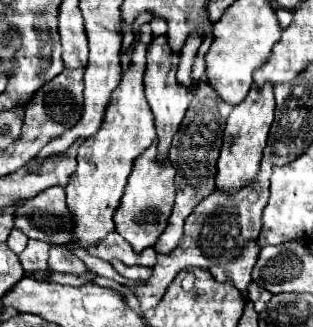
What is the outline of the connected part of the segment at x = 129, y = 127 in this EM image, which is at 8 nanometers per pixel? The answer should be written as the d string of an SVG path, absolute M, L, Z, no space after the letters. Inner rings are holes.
M142 24L140 42L130 58L128 72L122 76L118 88L112 92L110 106L106 108L104 122L98 134L90 136L78 150L78 168L70 176L70 182L66 184L66 206L74 220L72 240L64 244L64 248L70 254L78 248L88 250L90 246L94 246L94 242L102 242L106 234L114 232L112 216L120 204L132 164L156 140L154 116L144 98L144 86L142 86L142 76L146 68L146 48L150 40L152 40L150 26Z

